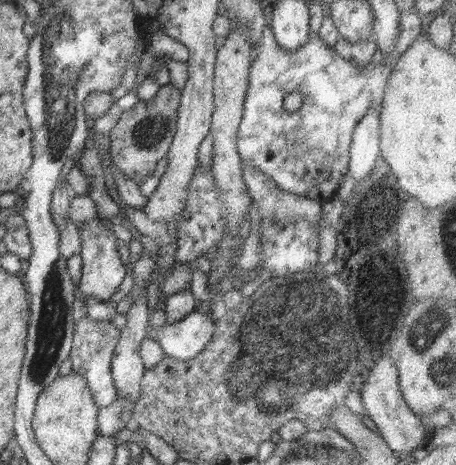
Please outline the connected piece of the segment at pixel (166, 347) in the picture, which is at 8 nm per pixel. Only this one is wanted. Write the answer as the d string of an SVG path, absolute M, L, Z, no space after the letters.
M192 311L182 320L152 330L152 341L158 343L166 357L185 361L200 354L214 338L216 318L212 312Z

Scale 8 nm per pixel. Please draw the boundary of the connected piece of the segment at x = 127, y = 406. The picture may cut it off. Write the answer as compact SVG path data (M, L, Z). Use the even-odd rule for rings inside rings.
M116 397L111 405L99 407L97 414L98 433L114 436L131 423L133 404L122 397Z

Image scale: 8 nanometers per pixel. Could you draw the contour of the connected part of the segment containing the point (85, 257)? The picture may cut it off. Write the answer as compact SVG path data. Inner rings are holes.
M99 218L90 219L76 225L82 241L79 252L82 257L82 276L79 290L88 297L108 301L113 294L116 294L118 286L122 284L122 280L128 274L127 267L120 261L118 239Z

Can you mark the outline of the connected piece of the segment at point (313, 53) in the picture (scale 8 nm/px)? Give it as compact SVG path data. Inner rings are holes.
M270 26L264 27L257 44L258 48L251 54L243 116L237 133L241 162L249 162L275 181L280 189L292 195L326 203L336 198L348 172L351 138L356 126L372 108L383 102L385 87L393 70L392 62L386 58L378 64L370 62L360 68L330 50L318 34L311 34L301 48L288 52L278 46ZM292 92L299 92L304 100L299 110L290 114L284 110L282 103Z

